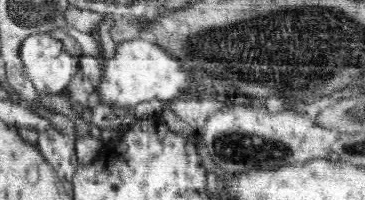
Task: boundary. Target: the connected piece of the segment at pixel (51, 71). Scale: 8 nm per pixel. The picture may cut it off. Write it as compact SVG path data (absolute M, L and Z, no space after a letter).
M32 33L25 36L20 41L18 53L28 79L40 94L67 93L75 77L78 74L83 75L83 59L79 55L71 55L71 51L67 51L67 43L63 43L63 39L53 38L50 33Z

